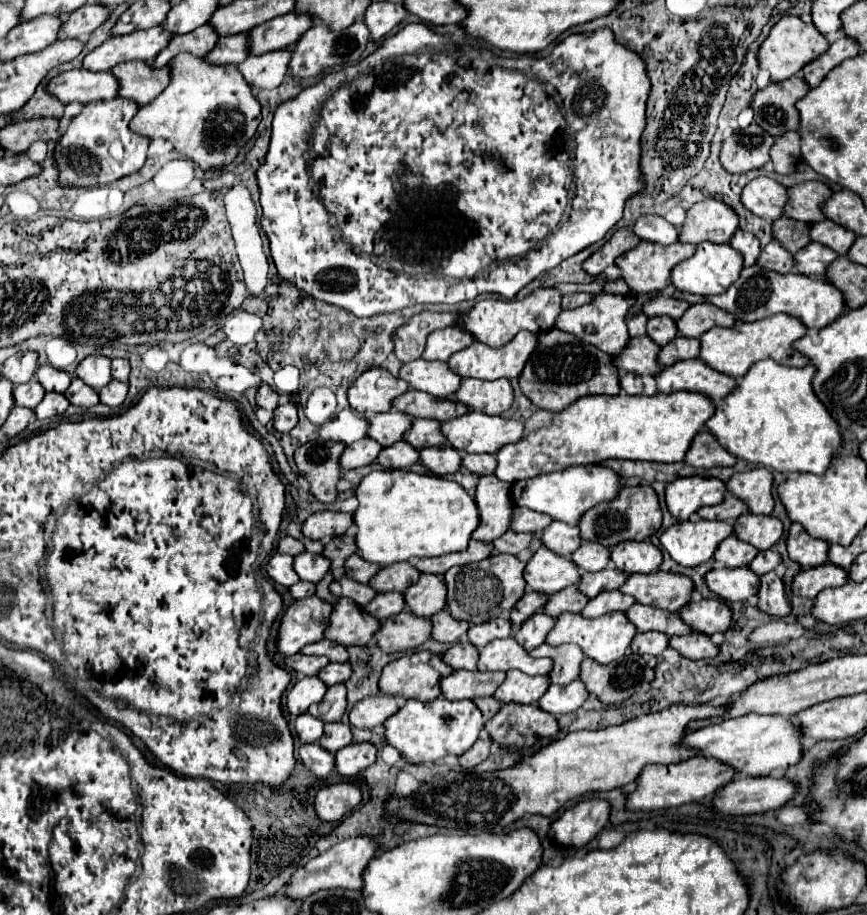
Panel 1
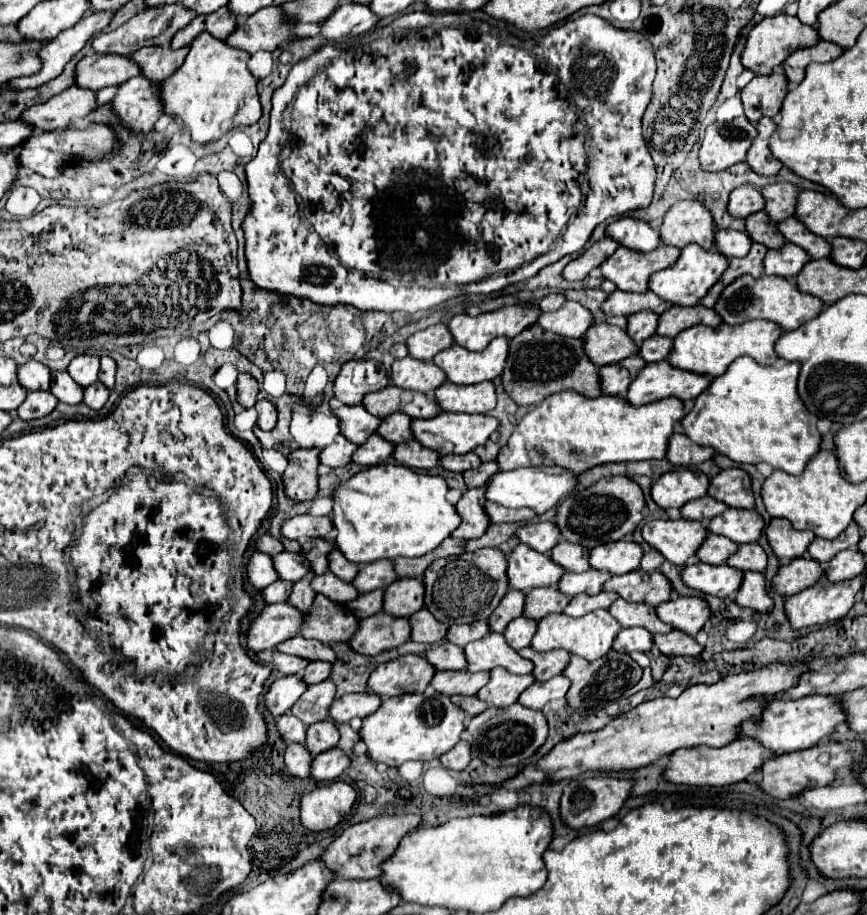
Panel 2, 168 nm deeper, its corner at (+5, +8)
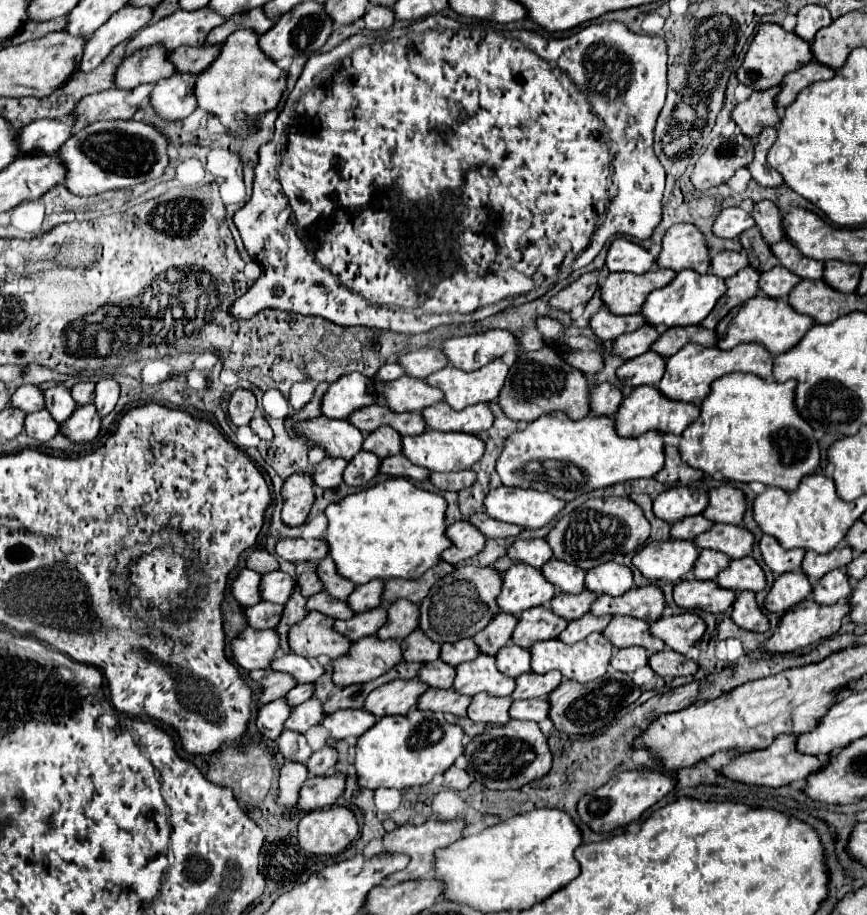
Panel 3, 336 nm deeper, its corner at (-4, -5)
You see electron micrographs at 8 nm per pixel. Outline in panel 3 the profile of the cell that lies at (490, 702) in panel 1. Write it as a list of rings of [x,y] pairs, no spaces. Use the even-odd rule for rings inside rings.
[[[462,717],[462,719],[454,719],[452,723],[454,723],[454,725],[460,725],[462,731],[464,731],[468,737],[476,737],[476,735],[480,735],[480,733],[484,731],[484,727],[486,727],[486,725],[482,725],[482,723],[474,723],[474,721],[466,719],[466,717]]]

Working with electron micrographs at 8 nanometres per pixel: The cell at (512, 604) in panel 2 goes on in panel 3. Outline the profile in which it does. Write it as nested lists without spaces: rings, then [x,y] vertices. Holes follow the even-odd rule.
[[[506,613],[494,615],[494,619],[486,625],[486,629],[482,629],[474,635],[474,641],[480,649],[480,653],[496,655],[502,647],[506,647],[510,643],[514,623],[516,623],[516,615],[514,617],[506,615]]]

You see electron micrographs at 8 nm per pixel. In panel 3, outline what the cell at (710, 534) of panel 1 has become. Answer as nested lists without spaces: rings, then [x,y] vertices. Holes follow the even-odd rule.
[[[662,541],[638,549],[632,563],[650,581],[678,583],[692,569],[698,553],[692,541]]]

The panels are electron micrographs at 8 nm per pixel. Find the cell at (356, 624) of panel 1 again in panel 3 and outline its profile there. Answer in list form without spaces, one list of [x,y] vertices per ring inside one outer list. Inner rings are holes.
[[[316,611],[308,613],[300,623],[290,627],[290,649],[302,657],[328,655],[330,659],[338,659],[338,655],[344,655],[344,651],[350,649],[352,641],[332,631],[332,623],[334,619],[326,619]]]

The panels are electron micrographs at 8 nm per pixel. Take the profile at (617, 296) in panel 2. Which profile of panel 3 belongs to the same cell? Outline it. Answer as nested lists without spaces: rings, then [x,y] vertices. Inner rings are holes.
[[[604,305],[590,317],[590,329],[600,341],[614,341],[618,335],[630,333],[644,325],[642,315],[612,315]]]

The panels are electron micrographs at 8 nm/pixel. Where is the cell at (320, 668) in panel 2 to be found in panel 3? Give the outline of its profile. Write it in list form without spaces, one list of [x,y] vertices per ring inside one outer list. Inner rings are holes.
[[[308,683],[308,685],[296,685],[296,687],[292,687],[288,693],[286,693],[286,703],[290,703],[290,707],[296,707],[296,705],[300,705],[300,703],[304,703],[304,701],[308,701],[310,697],[312,697],[312,685]]]

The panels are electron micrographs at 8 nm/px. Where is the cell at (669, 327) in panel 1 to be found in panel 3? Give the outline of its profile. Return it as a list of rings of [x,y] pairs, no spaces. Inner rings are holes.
[[[642,325],[640,329],[636,329],[636,331],[632,331],[632,333],[620,335],[620,337],[614,341],[612,353],[628,361],[628,359],[634,359],[634,357],[646,353],[656,339],[658,339],[656,329],[650,327],[650,325]]]

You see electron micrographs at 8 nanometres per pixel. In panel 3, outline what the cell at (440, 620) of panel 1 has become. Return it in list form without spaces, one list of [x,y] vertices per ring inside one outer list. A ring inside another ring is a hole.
[[[412,631],[406,639],[400,641],[402,647],[402,657],[404,661],[418,661],[418,663],[428,663],[438,659],[438,651],[440,645],[430,641],[426,635],[422,635],[422,631]]]

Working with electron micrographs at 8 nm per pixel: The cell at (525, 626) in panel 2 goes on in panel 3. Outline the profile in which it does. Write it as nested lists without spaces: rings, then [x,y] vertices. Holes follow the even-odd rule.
[[[504,647],[502,651],[498,651],[496,655],[496,667],[500,673],[516,679],[522,673],[530,671],[530,653],[522,647]]]

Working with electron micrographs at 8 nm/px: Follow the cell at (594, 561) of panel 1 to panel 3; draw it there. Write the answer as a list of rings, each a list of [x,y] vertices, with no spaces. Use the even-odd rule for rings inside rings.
[[[550,559],[544,563],[544,567],[540,571],[546,577],[546,581],[550,581],[556,589],[560,589],[564,593],[582,591],[582,579],[586,573],[580,567],[562,563],[558,559]]]

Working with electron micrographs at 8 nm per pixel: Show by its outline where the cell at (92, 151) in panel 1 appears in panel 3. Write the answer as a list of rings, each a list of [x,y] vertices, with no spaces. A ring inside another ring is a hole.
[[[174,73],[172,77],[158,81],[150,95],[152,107],[168,121],[188,117],[198,107],[194,97],[194,83],[196,75],[190,73]]]

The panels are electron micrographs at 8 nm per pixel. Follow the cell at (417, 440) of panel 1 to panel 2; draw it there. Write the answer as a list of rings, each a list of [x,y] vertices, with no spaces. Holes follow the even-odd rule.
[[[397,412],[397,414],[391,414],[383,420],[383,424],[377,428],[377,434],[381,434],[383,438],[387,438],[389,442],[405,442],[409,438],[413,438],[413,432],[411,432],[411,418],[403,412]]]

